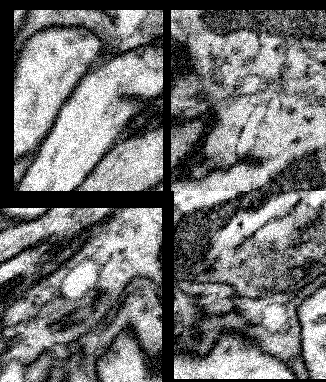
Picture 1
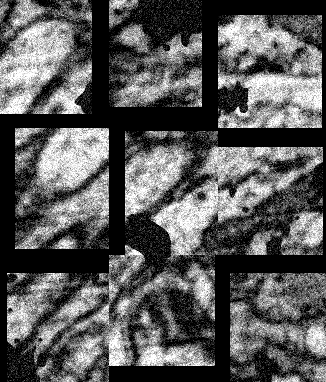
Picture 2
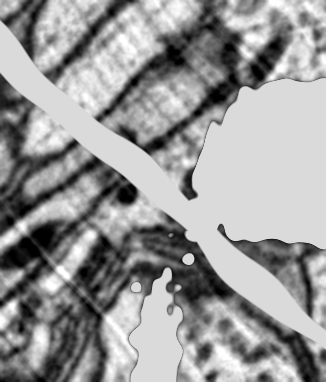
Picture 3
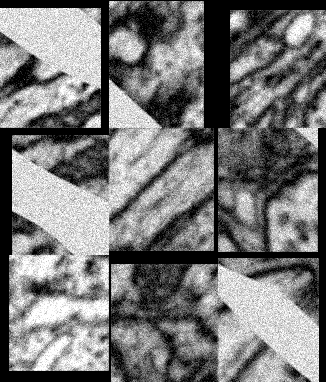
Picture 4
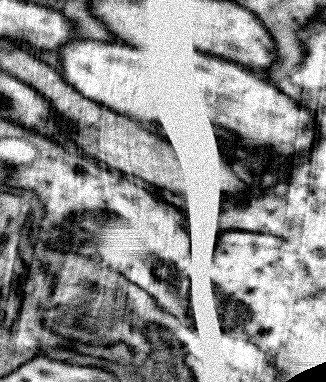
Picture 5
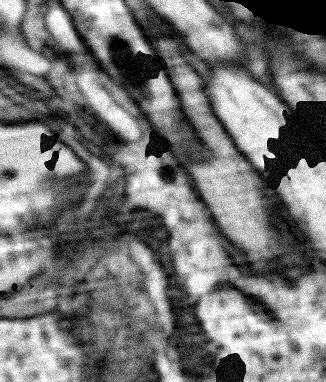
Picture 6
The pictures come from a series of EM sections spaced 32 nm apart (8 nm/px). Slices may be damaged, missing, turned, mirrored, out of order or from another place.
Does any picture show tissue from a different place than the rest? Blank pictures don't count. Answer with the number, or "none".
none

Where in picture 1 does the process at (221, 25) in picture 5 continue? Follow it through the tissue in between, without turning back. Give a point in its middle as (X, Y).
(48, 73)

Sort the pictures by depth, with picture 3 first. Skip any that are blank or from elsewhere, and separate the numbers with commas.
3, 6, 5, 1, 4, 2

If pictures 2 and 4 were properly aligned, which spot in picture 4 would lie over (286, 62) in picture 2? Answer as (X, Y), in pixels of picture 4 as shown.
(74, 280)

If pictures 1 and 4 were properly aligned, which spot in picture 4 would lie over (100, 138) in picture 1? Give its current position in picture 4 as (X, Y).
(172, 139)

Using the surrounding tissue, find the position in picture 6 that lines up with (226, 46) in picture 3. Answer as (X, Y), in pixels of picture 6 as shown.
(287, 277)

